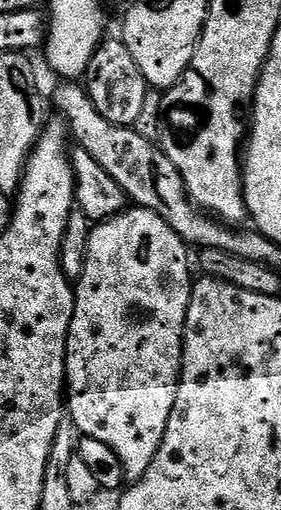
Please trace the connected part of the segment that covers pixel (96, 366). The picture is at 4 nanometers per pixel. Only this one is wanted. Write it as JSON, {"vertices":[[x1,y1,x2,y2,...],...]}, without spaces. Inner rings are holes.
{"vertices":[[138,206,128,207,121,214,113,218,96,223,91,230,89,250,85,258,85,270,81,278,74,285,75,309,67,335,67,378,65,381,65,408,69,419,75,426,76,433,97,438,97,442,105,442,117,458,121,458,124,477,128,481,140,480,149,470,153,458,161,450,161,442,165,438,165,430,169,426,169,414,173,414,173,406,177,402,179,389,179,374,183,362,183,327,187,321,187,311,191,305,191,268,187,265,188,245,184,244,178,234,153,210]]}

